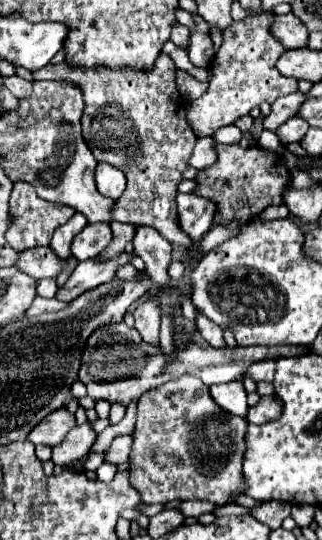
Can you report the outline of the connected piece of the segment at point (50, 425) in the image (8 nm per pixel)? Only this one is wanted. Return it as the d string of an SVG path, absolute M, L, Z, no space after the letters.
M58 408L58 412L52 412L42 420L32 432L30 432L30 442L34 444L46 444L46 446L56 446L64 440L64 436L76 426L74 414L70 414L66 408Z

